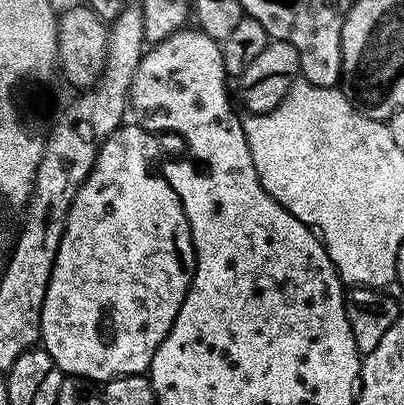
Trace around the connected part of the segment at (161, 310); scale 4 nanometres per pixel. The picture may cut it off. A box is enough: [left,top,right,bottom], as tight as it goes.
[39,124,195,383]

